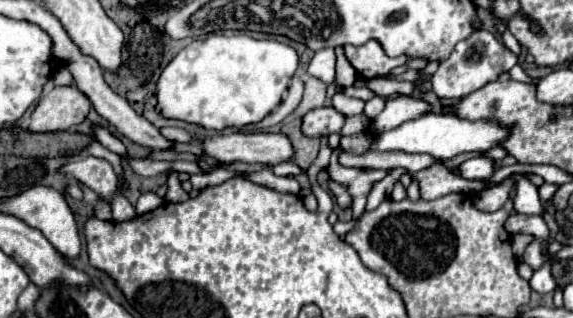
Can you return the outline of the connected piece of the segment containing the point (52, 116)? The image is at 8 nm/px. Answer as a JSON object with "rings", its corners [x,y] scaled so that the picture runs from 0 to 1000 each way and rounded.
{"rings":[[[92,270],[54,358],[54,415],[120,409],[152,371],[159,327],[134,270]]]}

